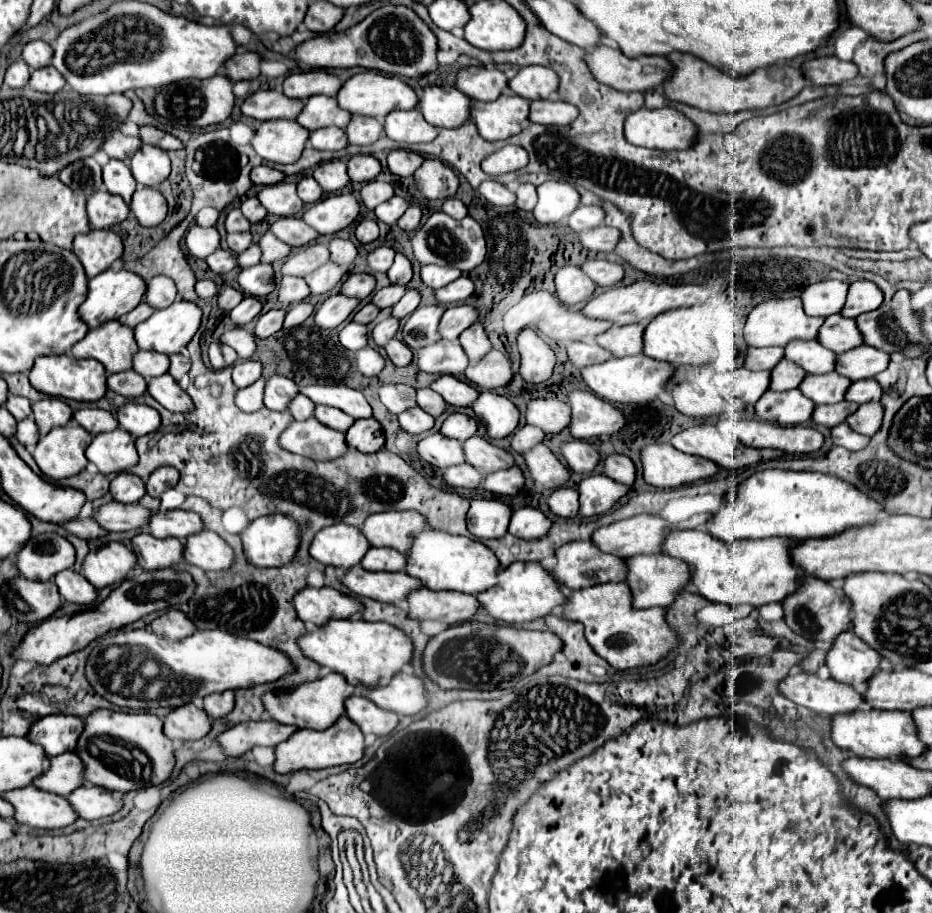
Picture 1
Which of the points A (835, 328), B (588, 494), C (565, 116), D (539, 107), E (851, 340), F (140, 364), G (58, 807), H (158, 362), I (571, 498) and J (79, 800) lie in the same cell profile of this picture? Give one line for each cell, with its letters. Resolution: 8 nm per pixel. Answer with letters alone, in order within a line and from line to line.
A E
B
C D
F H
G
I
J

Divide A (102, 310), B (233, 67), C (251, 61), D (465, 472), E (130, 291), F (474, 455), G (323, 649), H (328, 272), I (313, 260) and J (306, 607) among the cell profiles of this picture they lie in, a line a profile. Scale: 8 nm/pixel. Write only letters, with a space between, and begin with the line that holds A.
A E
B C
D
F
G
H
I
J

